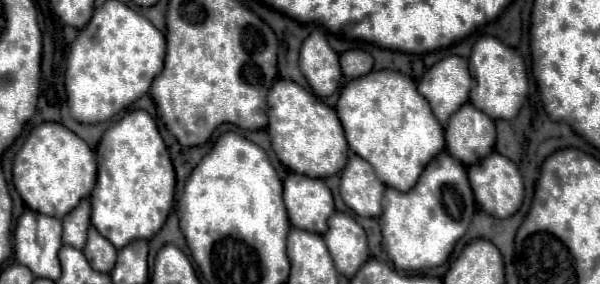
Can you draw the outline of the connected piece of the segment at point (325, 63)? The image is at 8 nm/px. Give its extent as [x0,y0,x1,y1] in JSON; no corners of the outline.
[299,30,341,96]

